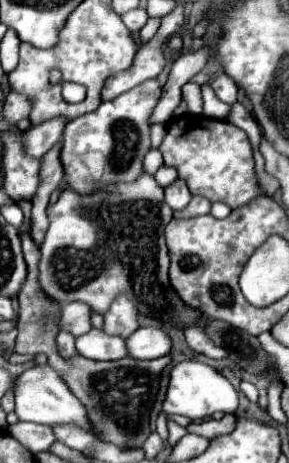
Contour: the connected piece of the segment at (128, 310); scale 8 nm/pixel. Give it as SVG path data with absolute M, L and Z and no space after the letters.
M118 296L110 310L104 314L104 330L108 334L116 334L128 338L138 328L138 310L130 304L128 298Z

